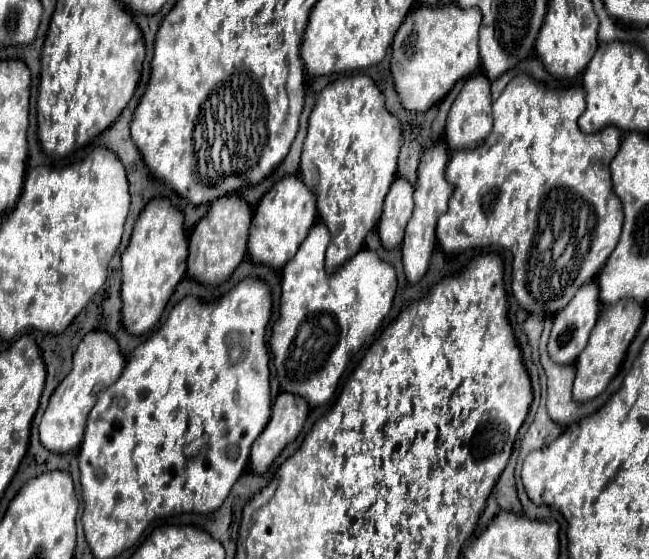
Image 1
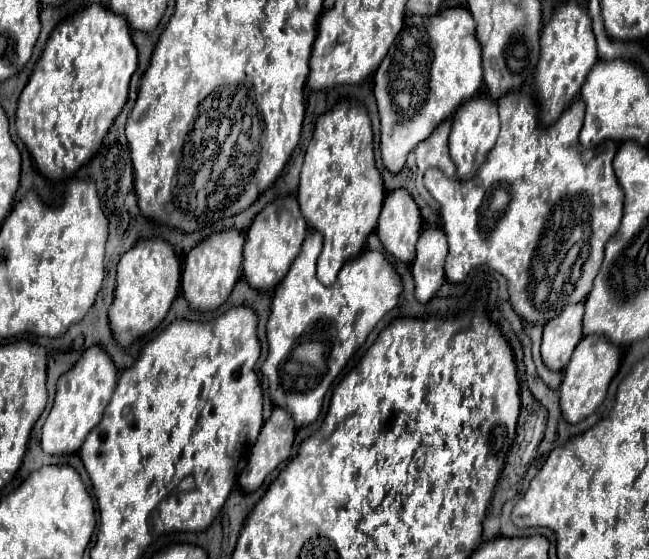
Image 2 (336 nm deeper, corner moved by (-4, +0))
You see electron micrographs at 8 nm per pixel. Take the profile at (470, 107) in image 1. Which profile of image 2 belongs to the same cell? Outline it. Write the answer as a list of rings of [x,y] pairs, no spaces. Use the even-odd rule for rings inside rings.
[[[475,96],[459,106],[459,110],[453,116],[453,126],[449,134],[449,152],[451,160],[457,164],[459,180],[469,180],[471,176],[475,176],[485,156],[497,144],[497,136],[499,136],[499,112],[495,100],[491,100],[489,96]]]

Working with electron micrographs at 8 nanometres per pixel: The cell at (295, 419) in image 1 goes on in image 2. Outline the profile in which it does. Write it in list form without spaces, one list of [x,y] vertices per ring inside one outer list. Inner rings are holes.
[[[277,406],[271,418],[263,424],[261,434],[251,448],[249,462],[239,476],[239,486],[245,492],[255,492],[263,480],[291,456],[291,446],[295,440],[293,416],[287,408]]]

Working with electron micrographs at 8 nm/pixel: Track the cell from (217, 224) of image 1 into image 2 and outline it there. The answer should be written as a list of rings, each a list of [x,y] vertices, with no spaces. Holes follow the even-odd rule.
[[[229,228],[223,232],[215,232],[199,242],[185,258],[183,276],[181,276],[181,292],[183,298],[195,310],[215,310],[219,308],[227,296],[231,294],[235,282],[241,276],[241,260],[243,260],[243,232]]]

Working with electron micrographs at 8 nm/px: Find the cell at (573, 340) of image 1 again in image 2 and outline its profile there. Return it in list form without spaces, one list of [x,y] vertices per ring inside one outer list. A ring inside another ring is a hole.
[[[573,304],[561,312],[561,316],[549,320],[543,328],[543,344],[541,344],[541,356],[549,370],[565,370],[565,366],[571,360],[571,354],[581,334],[581,320],[583,320],[585,304]]]

